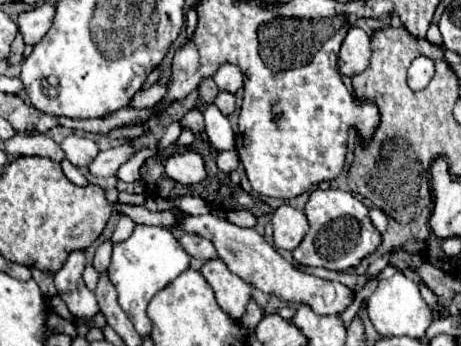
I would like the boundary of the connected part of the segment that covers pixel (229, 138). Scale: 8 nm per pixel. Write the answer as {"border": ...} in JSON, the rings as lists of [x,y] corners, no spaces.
{"border":[[[210,104],[204,112],[204,120],[206,120],[206,134],[212,142],[212,146],[222,152],[222,150],[234,150],[234,132],[230,128],[228,118],[224,118],[220,114],[220,110]]]}

